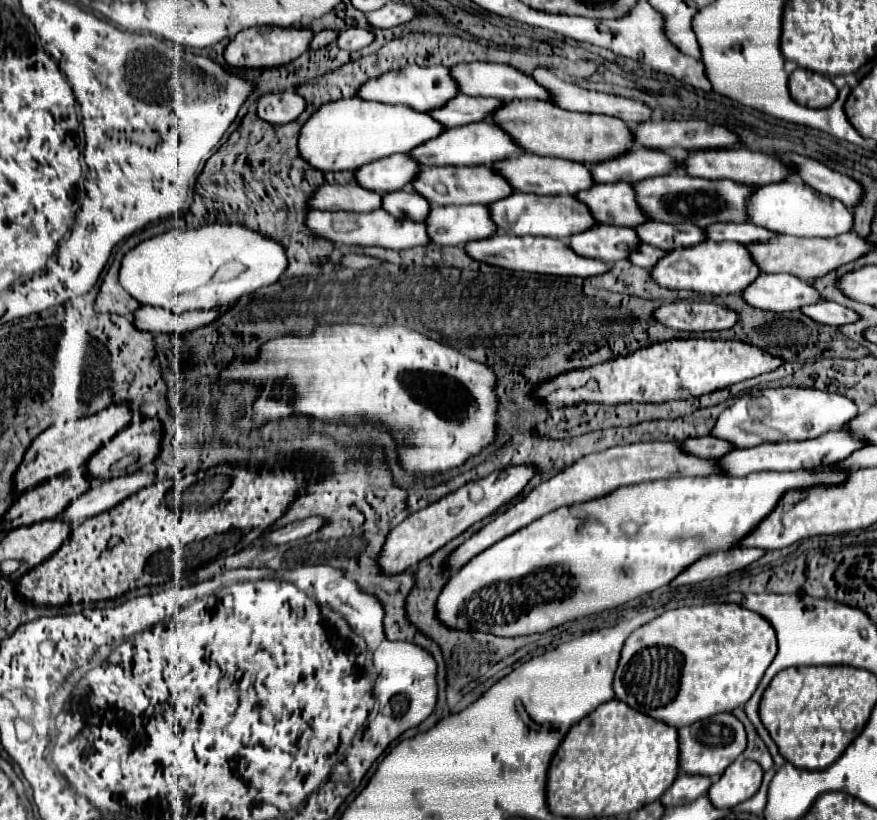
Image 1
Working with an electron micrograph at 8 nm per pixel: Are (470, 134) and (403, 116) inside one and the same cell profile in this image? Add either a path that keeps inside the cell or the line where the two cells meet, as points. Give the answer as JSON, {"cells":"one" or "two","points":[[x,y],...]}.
{"cells":"two","points":[[410,154],[419,145],[442,135],[446,128]]}

